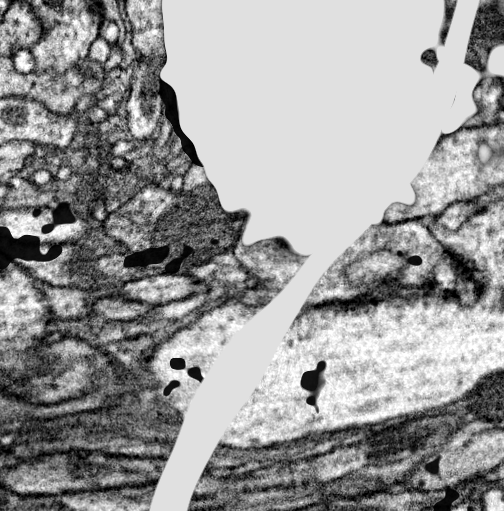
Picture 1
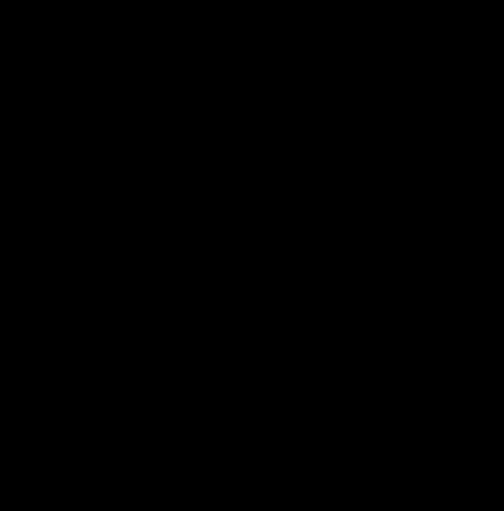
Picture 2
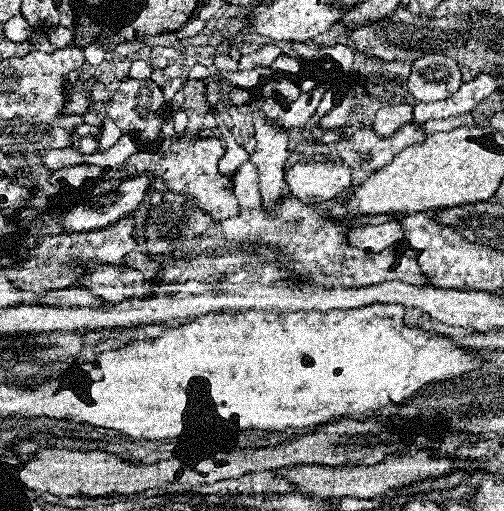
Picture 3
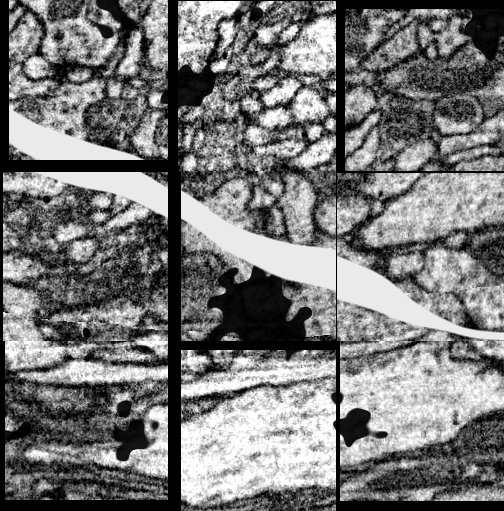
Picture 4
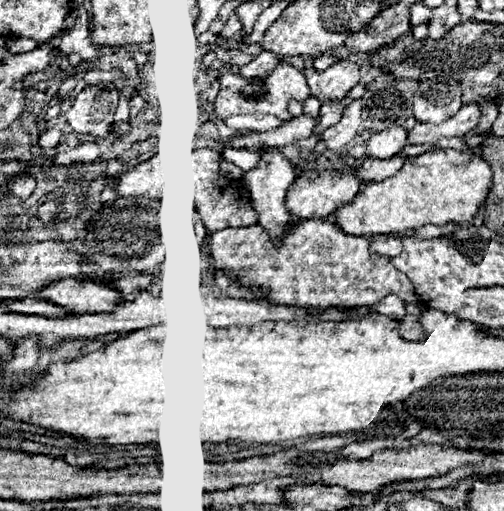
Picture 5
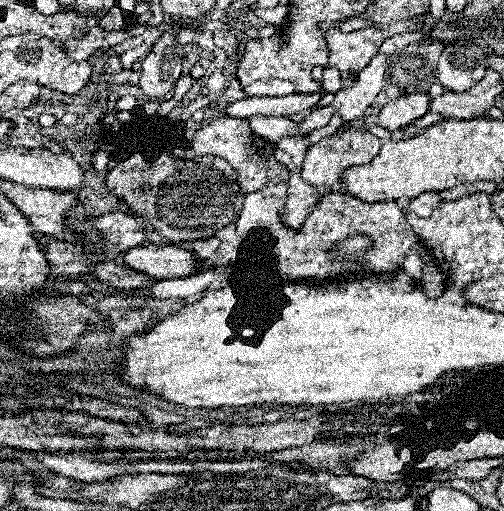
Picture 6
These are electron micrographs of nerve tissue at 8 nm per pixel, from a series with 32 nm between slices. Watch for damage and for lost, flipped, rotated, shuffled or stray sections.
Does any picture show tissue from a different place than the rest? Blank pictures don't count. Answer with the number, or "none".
none

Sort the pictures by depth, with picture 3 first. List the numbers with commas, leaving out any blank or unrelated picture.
3, 4, 5, 6, 1

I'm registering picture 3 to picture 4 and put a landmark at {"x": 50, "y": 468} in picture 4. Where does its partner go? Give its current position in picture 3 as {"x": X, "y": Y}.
{"x": 0, "y": 415}

